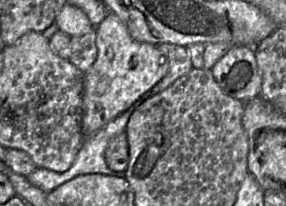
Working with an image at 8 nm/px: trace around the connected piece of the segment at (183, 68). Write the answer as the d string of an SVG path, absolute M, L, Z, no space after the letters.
M172 43L156 45L168 59L168 72L149 92L140 97L141 103L170 87L177 79L186 75L193 68L189 51L185 46Z

